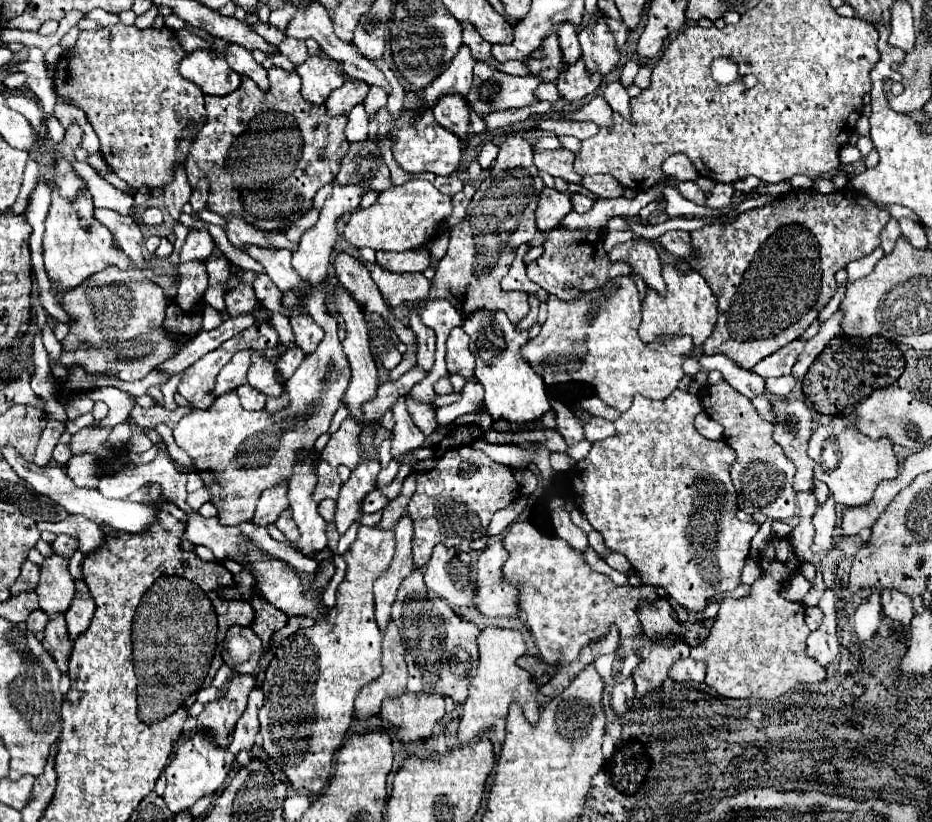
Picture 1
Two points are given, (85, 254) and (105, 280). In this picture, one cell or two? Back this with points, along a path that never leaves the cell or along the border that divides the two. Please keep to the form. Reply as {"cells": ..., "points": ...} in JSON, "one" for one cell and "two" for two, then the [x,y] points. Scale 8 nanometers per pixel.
{"cells":"two","points":[[60,301],[63,300],[65,294],[79,289],[92,275],[107,269],[109,266],[116,266],[121,270],[135,269]]}

